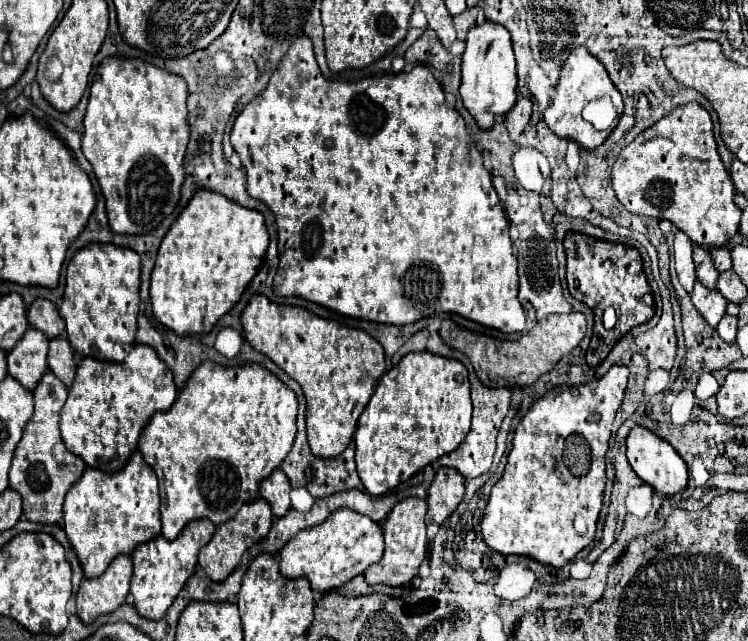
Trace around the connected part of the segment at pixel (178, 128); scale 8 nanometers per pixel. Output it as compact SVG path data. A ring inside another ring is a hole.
M106 57L96 69L84 117L82 153L102 187L114 233L146 235L176 209L190 139L186 97L182 77L142 59Z

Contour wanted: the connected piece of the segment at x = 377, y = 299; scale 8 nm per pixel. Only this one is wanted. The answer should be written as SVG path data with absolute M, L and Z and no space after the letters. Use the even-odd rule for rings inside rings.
M300 37L290 45L268 87L240 111L232 125L230 141L246 169L248 195L264 201L276 215L280 267L274 277L274 291L280 297L302 297L348 317L388 325L404 325L444 311L456 313L486 327L494 327L502 333L518 333L524 329L526 317L518 301L518 263L512 255L512 241L508 235L504 207L492 187L492 177L484 167L482 153L472 151L474 143L466 131L462 115L446 103L444 91L428 67L416 65L410 71L384 73L358 83L326 81L318 69L312 41L308 37Z

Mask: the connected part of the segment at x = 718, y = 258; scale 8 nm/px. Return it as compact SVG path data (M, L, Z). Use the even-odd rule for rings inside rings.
M714 247L710 251L712 255L712 261L716 265L716 269L722 273L722 271L728 271L732 267L732 259L730 259L730 249L728 247Z

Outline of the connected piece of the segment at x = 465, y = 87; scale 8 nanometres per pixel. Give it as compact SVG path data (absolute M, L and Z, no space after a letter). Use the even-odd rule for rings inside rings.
M486 21L482 25L474 25L468 31L466 51L462 55L462 85L460 95L464 107L476 119L478 127L488 131L494 127L498 115L506 115L516 105L516 61L512 51L512 39L504 27L498 23Z

